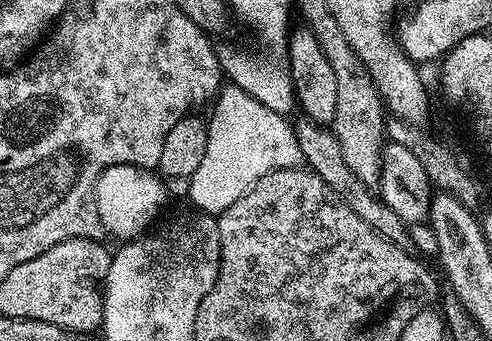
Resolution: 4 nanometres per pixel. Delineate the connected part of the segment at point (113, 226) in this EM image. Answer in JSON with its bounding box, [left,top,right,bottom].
[93,166,167,240]

